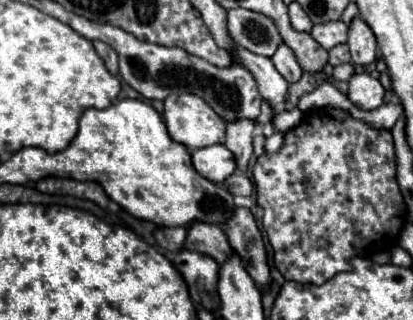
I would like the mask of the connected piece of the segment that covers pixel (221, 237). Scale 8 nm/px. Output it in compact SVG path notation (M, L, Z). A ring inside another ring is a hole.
M193 221L187 227L187 239L185 239L185 247L203 255L209 255L211 259L215 259L219 265L231 255L231 245L225 237L225 233L221 231L219 225L211 225L211 223L203 223L203 221Z

